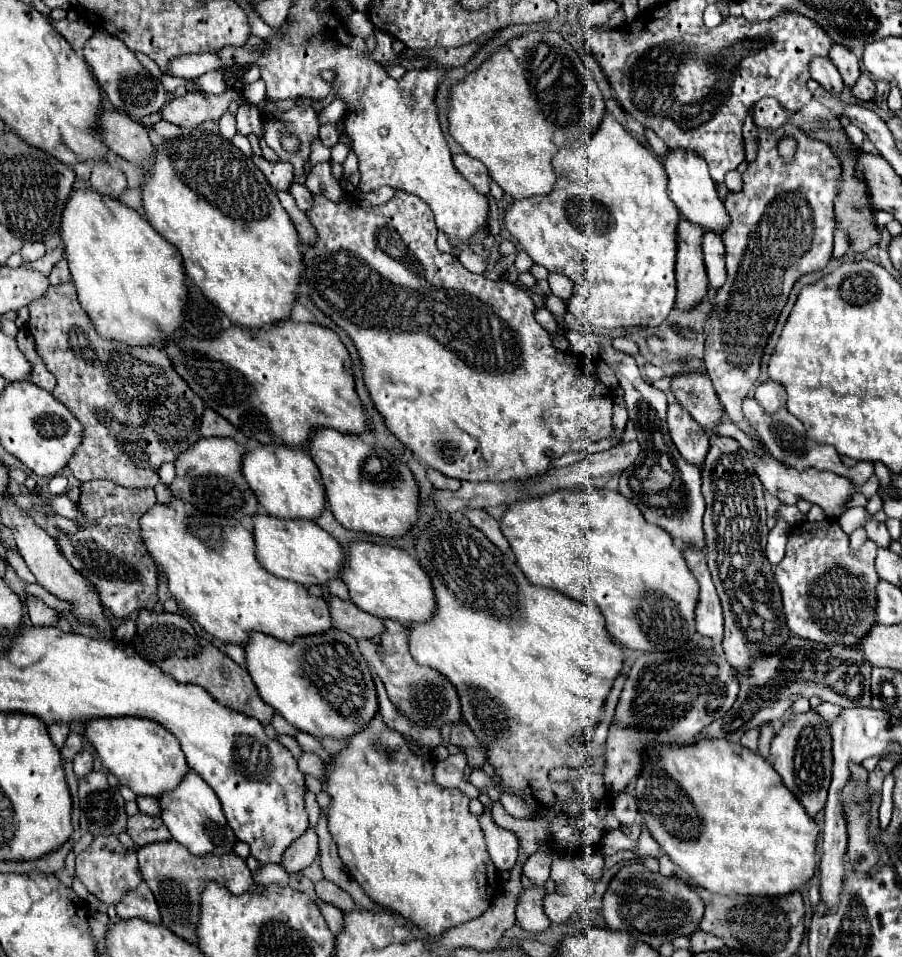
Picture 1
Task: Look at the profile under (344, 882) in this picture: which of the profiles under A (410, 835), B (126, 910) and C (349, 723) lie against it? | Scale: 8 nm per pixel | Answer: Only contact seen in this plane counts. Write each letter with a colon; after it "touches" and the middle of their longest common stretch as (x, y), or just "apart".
A: touches (347, 869)
B: apart
C: apart

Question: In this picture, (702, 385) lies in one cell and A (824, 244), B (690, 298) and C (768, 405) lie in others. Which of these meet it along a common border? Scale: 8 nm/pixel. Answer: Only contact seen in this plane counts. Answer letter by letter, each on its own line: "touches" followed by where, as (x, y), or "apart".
A: touches (716, 392)
B: apart
C: apart

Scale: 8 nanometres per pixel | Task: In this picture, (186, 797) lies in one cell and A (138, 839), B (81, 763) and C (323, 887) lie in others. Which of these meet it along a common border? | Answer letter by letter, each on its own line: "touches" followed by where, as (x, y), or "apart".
A: touches (166, 826)
B: apart
C: apart

